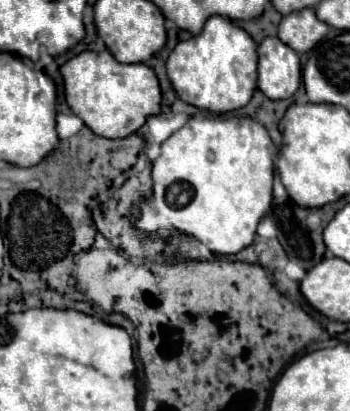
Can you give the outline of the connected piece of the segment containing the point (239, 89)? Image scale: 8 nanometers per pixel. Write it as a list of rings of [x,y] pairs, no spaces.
[[[210,16],[198,36],[178,42],[166,62],[168,78],[186,104],[204,108],[216,114],[242,108],[250,102],[258,82],[256,44],[246,30],[232,24],[228,18]]]

